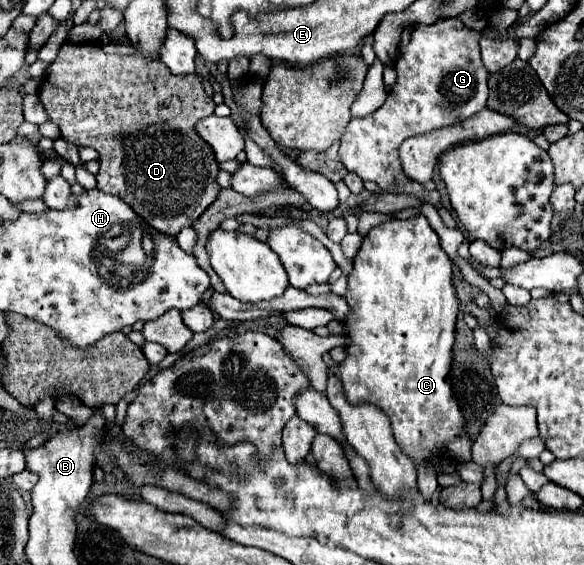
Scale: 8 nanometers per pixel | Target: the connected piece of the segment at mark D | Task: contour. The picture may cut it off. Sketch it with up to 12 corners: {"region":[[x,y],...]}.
{"region":[[65,43],[39,101],[175,237],[219,195],[199,75]]}

